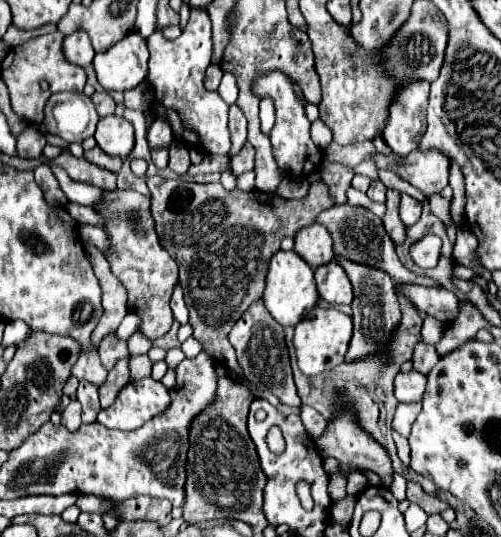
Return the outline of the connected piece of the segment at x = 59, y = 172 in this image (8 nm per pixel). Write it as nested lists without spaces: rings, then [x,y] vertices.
[[[52,166],[52,172],[56,174],[56,178],[58,178],[58,182],[60,182],[60,188],[62,188],[62,192],[66,194],[66,198],[68,198],[70,202],[84,204],[84,206],[94,206],[94,204],[100,200],[100,196],[104,194],[102,190],[98,190],[98,188],[94,188],[94,186],[88,186],[88,184],[70,180],[70,178],[66,176],[66,172],[64,172],[62,168],[58,168],[58,166]]]

